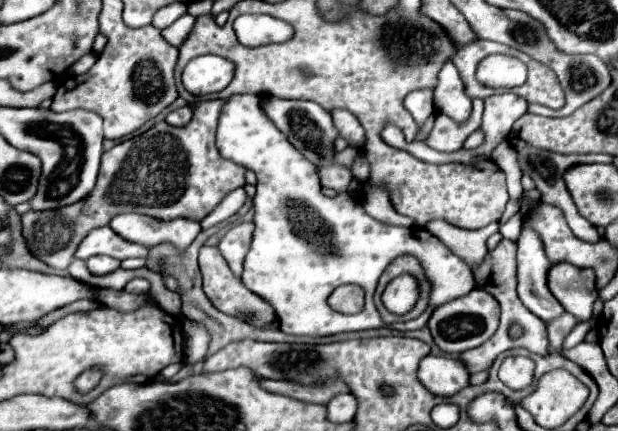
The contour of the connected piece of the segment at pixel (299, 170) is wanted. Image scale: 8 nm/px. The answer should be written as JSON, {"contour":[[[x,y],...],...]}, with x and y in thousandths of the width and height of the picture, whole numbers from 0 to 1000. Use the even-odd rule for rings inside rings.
{"contour":[[[392,218],[392,223],[375,223],[366,237],[359,269],[356,269],[350,339],[362,367],[379,371],[379,376],[411,394],[417,408],[417,445],[411,455],[414,534],[411,534],[411,557],[408,557],[405,585],[395,608],[392,654],[401,673],[408,673],[421,691],[430,691],[443,710],[456,770],[479,775],[479,780],[537,780],[537,775],[550,775],[550,770],[583,770],[583,766],[599,766],[599,761],[618,761],[621,747],[605,710],[608,659],[612,659],[612,645],[621,631],[621,622],[638,599],[644,599],[650,589],[663,589],[680,603],[693,599],[693,650],[699,659],[693,710],[699,710],[699,715],[689,715],[676,738],[670,738],[663,747],[641,747],[641,752],[634,752],[634,761],[641,761],[647,770],[676,766],[676,761],[689,756],[689,738],[696,738],[696,719],[702,719],[702,710],[712,710],[715,701],[725,701],[728,691],[741,691],[741,687],[767,673],[767,645],[764,645],[764,626],[757,622],[757,613],[751,613],[741,594],[735,594],[725,580],[725,571],[715,557],[709,557],[706,548],[699,548],[693,534],[676,529],[676,524],[638,534],[638,524],[625,524],[625,520],[599,506],[589,492],[586,473],[579,473],[566,455],[528,459],[518,445],[521,432],[515,422],[515,404],[508,404],[508,385],[502,385],[502,376],[495,376],[495,367],[489,367],[489,357],[482,357],[482,348],[476,348],[476,339],[469,339],[469,329],[463,329],[463,320],[456,320],[453,302],[421,255],[417,223]],[[553,659],[576,659],[576,664],[589,668],[592,705],[589,705],[586,724],[566,733],[566,729],[540,724],[531,710],[531,701],[528,701],[531,687]]]}

